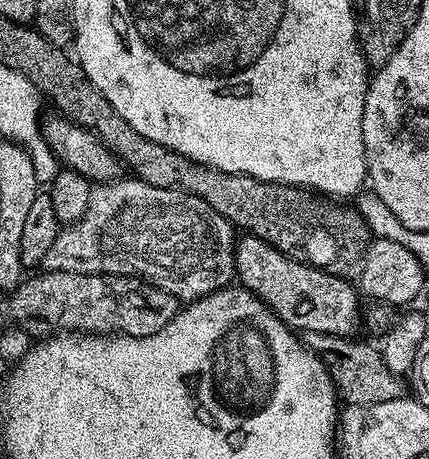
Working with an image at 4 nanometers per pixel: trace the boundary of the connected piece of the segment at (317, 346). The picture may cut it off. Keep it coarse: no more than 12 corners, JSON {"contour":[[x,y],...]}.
{"contour":[[355,338],[305,343],[347,404],[389,402],[405,384],[383,353]]}

